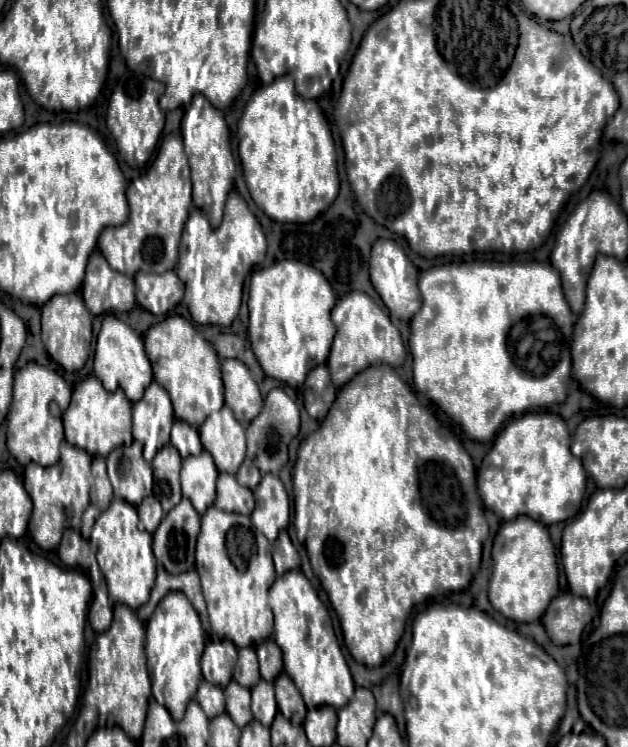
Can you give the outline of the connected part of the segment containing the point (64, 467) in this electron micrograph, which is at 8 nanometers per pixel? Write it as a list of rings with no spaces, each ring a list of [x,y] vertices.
[[[64,440],[60,446],[60,460],[56,464],[46,466],[46,468],[38,464],[26,466],[24,488],[34,502],[34,512],[32,512],[28,530],[34,542],[42,550],[56,550],[62,540],[64,528],[80,529],[82,514],[86,506],[90,504],[88,500],[88,490],[90,490],[90,480],[92,480],[90,464],[92,464],[92,456],[88,452]]]

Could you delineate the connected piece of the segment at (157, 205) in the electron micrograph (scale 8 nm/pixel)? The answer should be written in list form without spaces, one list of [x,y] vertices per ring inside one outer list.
[[[180,134],[164,136],[150,170],[130,182],[126,196],[130,204],[130,218],[122,226],[108,226],[102,230],[98,238],[100,252],[114,270],[126,276],[134,276],[138,270],[150,270],[152,274],[172,270],[178,260],[176,240],[180,242],[188,208],[192,204],[190,168]]]

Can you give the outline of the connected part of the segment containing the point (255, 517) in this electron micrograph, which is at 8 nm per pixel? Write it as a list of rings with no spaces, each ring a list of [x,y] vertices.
[[[274,474],[264,476],[256,492],[256,508],[252,512],[252,522],[270,542],[274,542],[280,530],[288,528],[290,522],[290,498],[282,480]]]

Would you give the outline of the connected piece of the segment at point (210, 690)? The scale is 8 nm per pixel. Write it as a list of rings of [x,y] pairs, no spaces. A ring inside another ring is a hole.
[[[206,680],[200,684],[196,692],[196,702],[202,706],[204,714],[212,720],[214,716],[224,712],[224,692],[216,684],[208,684]]]

